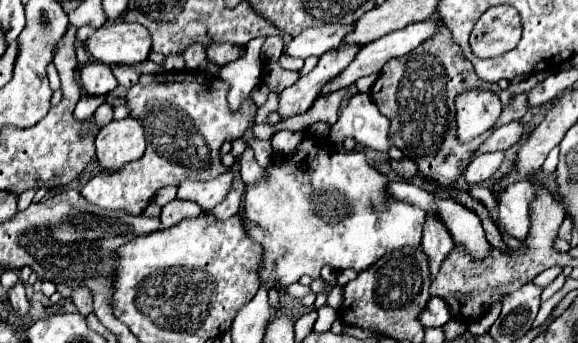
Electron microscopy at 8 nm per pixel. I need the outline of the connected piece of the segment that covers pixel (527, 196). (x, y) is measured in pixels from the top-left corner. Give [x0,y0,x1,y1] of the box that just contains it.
[498,182,536,240]

